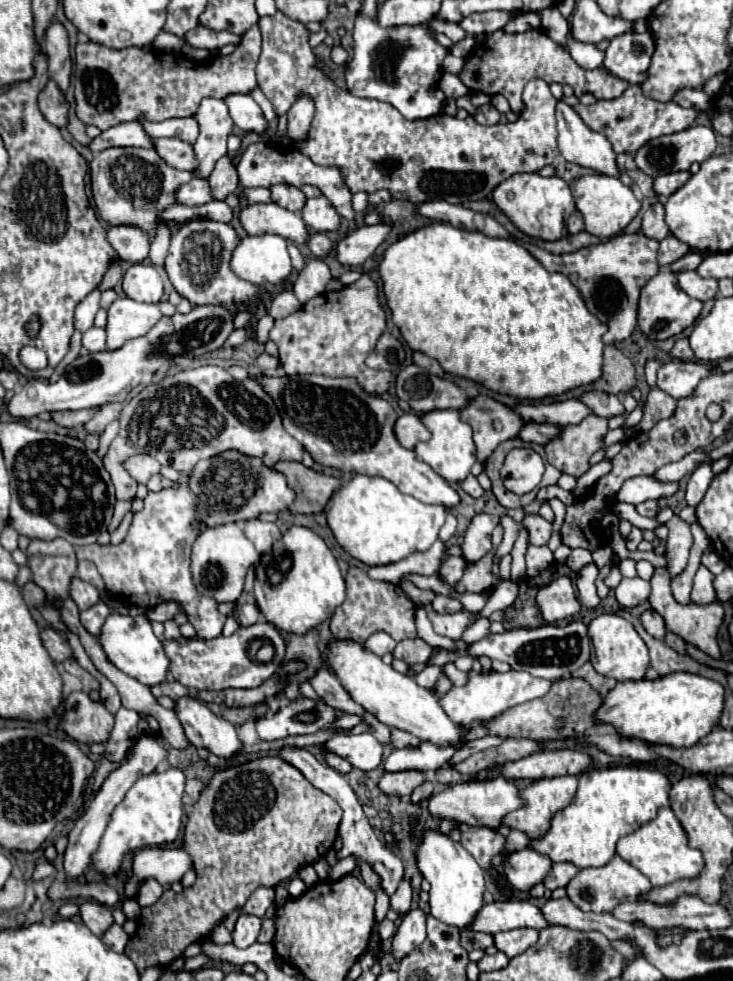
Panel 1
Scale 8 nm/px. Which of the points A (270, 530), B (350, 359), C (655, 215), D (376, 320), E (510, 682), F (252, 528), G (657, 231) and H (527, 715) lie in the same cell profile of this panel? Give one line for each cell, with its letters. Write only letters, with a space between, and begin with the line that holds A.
A F
B D
C G
E
H

